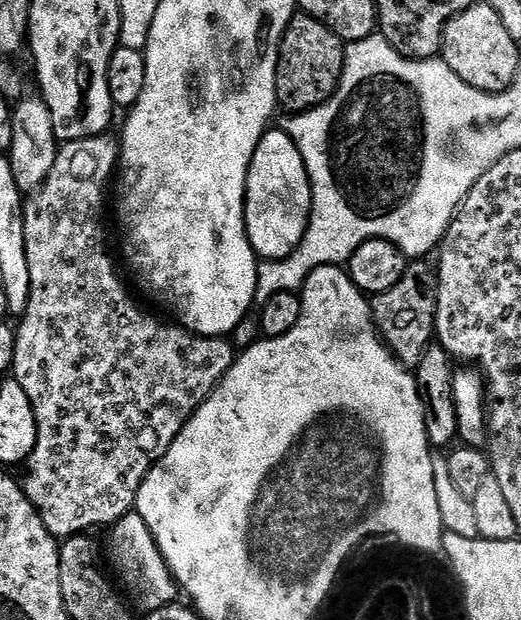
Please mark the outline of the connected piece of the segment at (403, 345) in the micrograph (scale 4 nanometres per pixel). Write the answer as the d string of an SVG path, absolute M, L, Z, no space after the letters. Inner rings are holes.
M414 261L392 289L373 296L370 303L370 314L374 316L374 326L378 328L383 343L408 369L417 369L424 353L432 346L437 300L438 276L435 268L431 264L429 267L426 261Z

